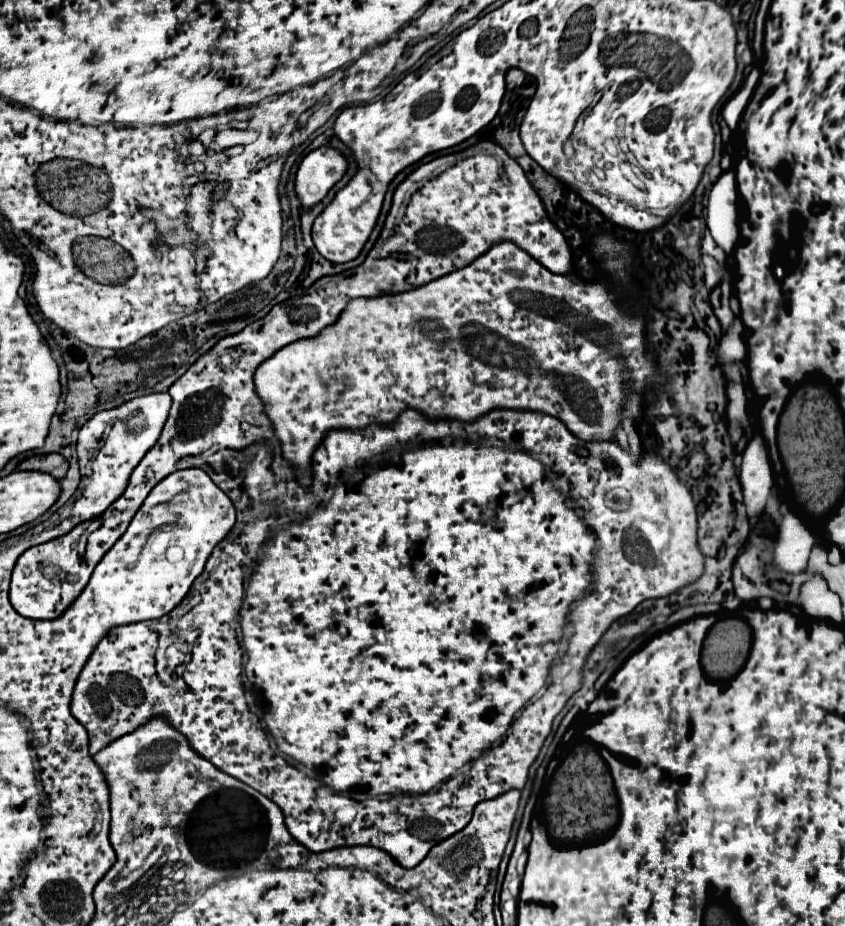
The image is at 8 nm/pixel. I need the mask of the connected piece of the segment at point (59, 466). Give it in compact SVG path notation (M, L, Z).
M46 454L46 456L30 456L26 458L18 470L40 470L46 474L52 474L54 478L62 480L66 476L68 470L68 462L66 458L62 458L60 454Z

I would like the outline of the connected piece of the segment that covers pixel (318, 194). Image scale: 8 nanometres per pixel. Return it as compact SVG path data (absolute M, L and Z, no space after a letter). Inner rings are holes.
M322 146L312 150L296 172L296 194L304 208L312 208L318 204L328 190L346 174L348 160L346 156L332 148Z

